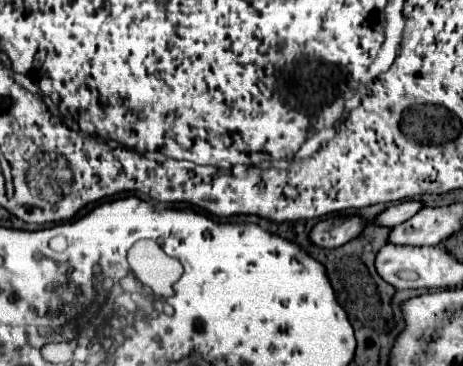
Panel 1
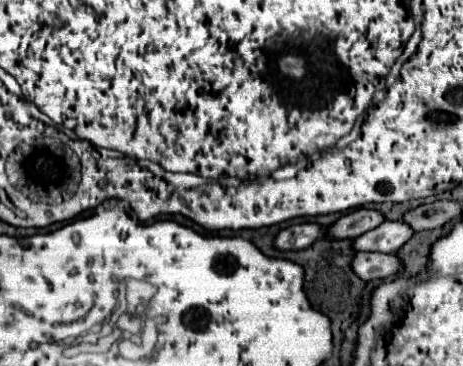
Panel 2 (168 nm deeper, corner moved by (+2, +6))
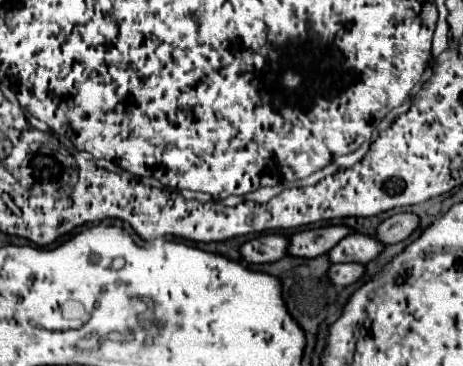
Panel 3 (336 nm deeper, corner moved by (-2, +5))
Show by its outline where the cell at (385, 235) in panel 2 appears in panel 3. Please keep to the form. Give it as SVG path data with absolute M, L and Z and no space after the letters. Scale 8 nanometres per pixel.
M347 235L343 237L335 249L331 249L327 253L331 263L369 263L371 259L375 259L381 253L383 245L375 245L375 241L371 241L371 235Z

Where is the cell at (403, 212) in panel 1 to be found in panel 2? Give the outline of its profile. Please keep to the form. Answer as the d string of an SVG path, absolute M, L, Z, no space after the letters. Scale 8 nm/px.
M359 208L341 216L333 226L329 226L325 238L357 238L373 230L381 222L385 222L383 212L371 208Z

